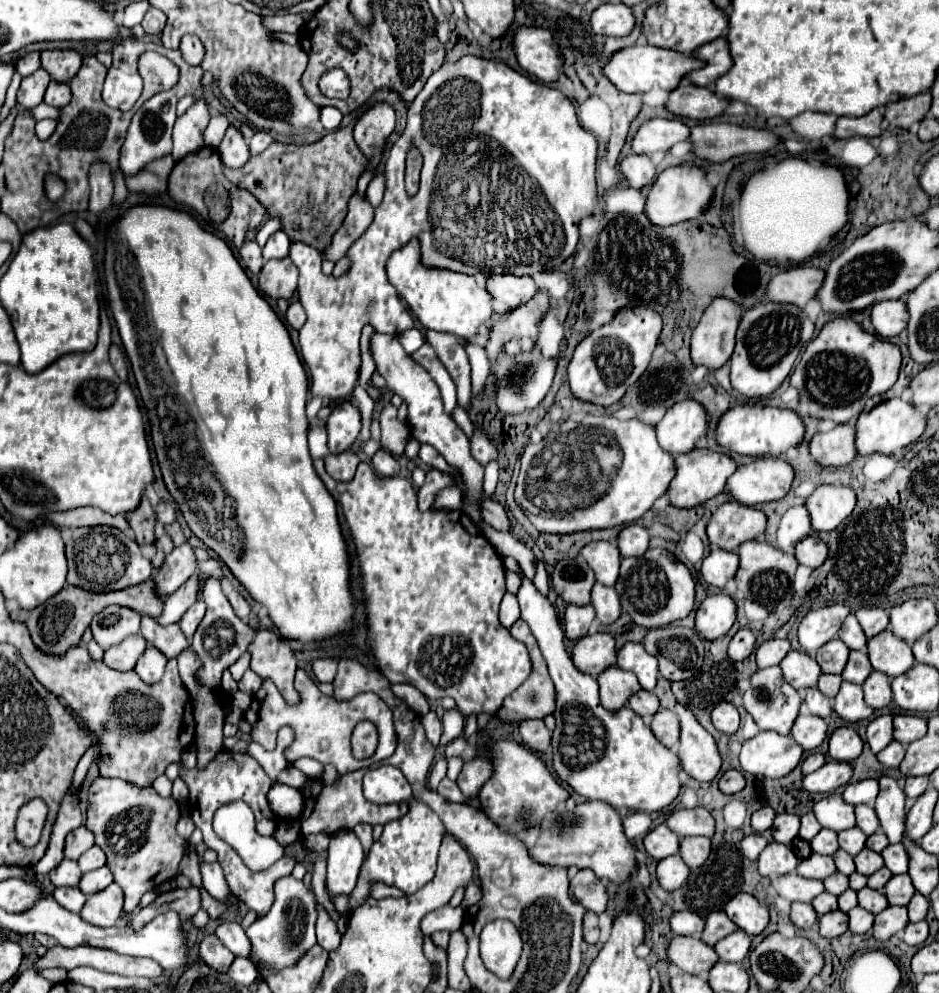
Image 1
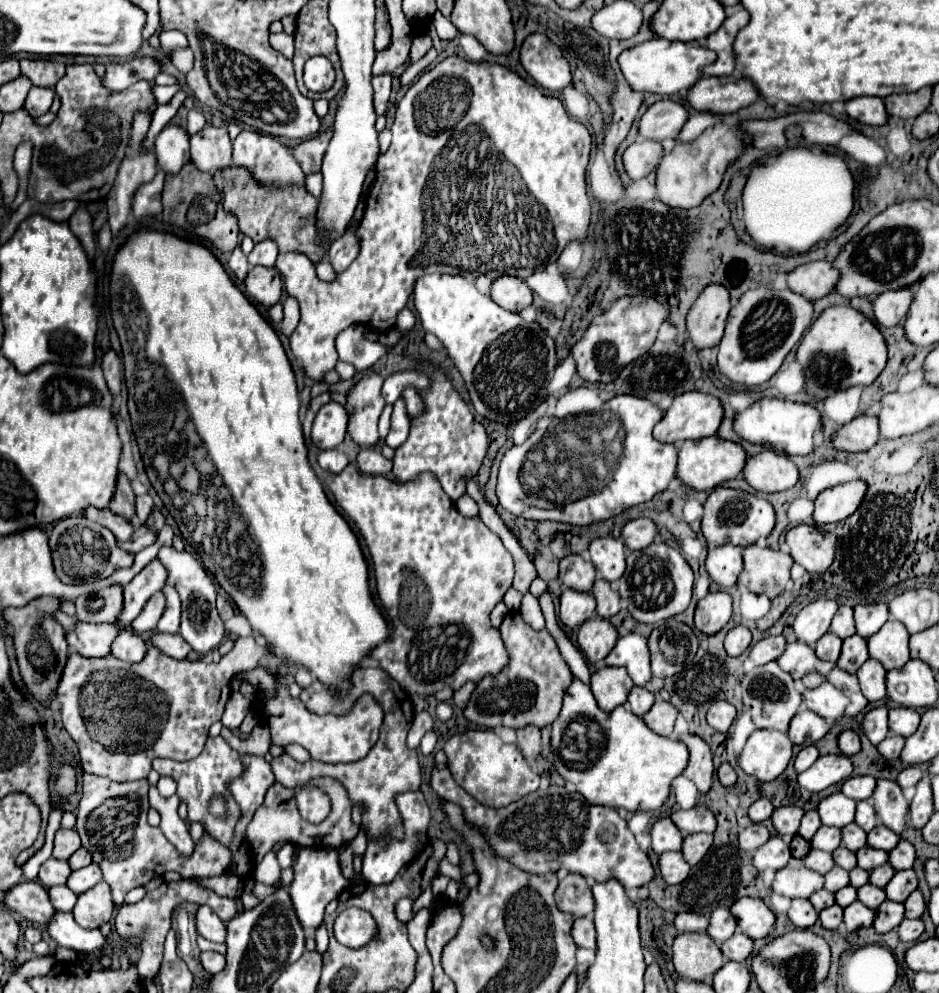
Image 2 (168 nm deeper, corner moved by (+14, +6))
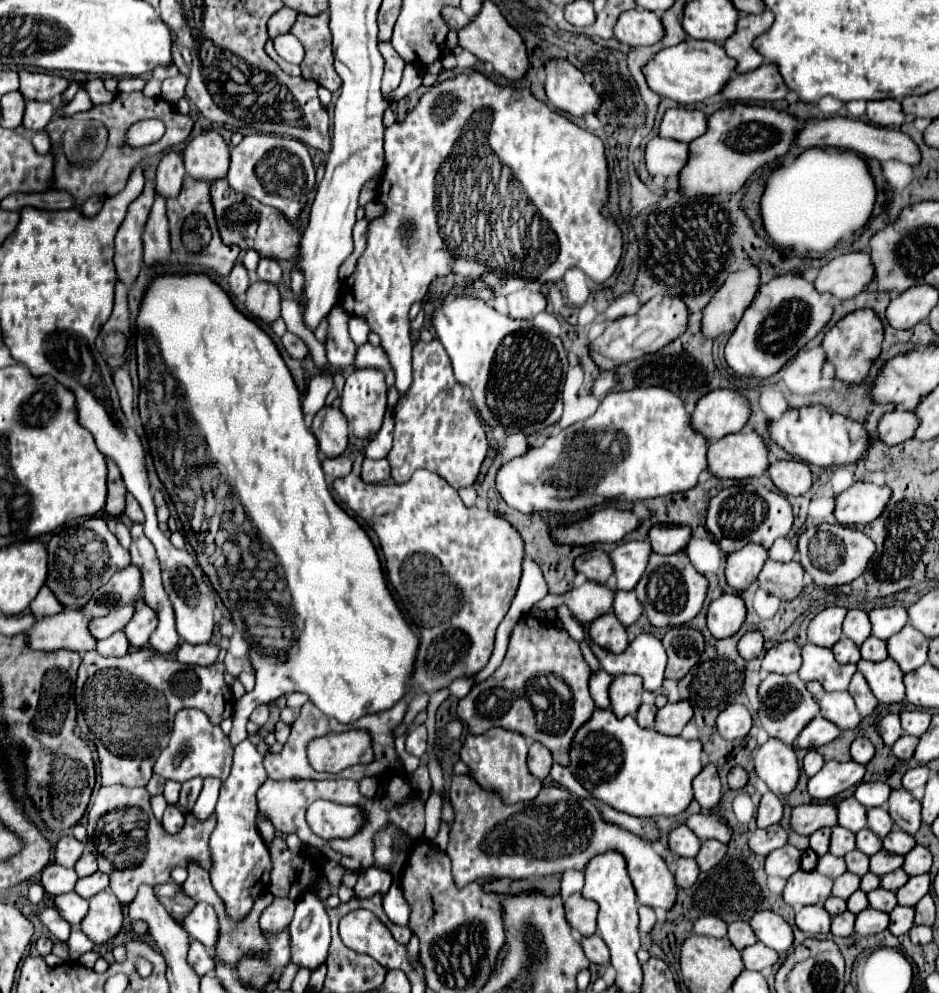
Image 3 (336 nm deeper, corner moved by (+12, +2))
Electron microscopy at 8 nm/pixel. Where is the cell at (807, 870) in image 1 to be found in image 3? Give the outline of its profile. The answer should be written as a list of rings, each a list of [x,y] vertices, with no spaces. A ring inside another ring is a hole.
[[[824,854],[824,856],[818,858],[816,870],[822,872],[824,876],[836,878],[836,876],[840,876],[842,872],[846,872],[846,864],[844,864],[844,858],[836,858],[836,856],[832,856],[832,854]]]

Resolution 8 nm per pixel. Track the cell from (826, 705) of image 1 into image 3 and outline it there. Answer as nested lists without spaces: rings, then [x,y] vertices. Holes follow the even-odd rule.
[[[826,692],[818,704],[820,716],[834,722],[840,730],[852,730],[862,720],[848,692]]]

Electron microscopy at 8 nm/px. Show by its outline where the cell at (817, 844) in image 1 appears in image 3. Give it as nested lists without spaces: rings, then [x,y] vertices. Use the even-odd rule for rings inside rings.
[[[834,826],[832,828],[832,838],[830,838],[830,854],[834,854],[834,856],[846,856],[854,848],[856,848],[854,834],[850,830],[846,830],[846,828]]]

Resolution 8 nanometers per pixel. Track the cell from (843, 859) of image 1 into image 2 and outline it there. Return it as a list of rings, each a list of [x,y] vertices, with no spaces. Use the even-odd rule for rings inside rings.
[[[840,846],[840,848],[834,850],[834,862],[836,862],[838,866],[846,868],[846,870],[852,870],[852,868],[856,868],[856,854],[850,852],[848,848]]]

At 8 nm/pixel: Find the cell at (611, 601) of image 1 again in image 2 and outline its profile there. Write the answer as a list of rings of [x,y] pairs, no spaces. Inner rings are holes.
[[[602,578],[596,580],[594,588],[592,588],[592,594],[598,602],[598,608],[596,612],[604,618],[612,618],[614,614],[620,612],[620,594],[614,590],[614,586]]]

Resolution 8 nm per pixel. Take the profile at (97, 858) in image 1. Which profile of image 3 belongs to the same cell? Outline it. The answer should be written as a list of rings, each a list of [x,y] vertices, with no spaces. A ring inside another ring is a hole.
[[[86,852],[84,856],[80,856],[80,860],[76,862],[74,870],[76,870],[76,874],[78,874],[80,878],[94,874],[94,872],[96,872],[96,858],[94,858],[94,854]]]

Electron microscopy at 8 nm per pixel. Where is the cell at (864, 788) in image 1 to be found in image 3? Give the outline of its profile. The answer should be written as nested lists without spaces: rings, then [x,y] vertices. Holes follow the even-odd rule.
[[[862,782],[856,786],[856,792],[854,792],[854,798],[866,808],[884,806],[888,796],[890,796],[890,786],[884,782],[866,782],[866,784]]]

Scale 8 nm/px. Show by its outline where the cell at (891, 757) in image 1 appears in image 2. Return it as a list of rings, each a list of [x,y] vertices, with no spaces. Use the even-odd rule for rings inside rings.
[[[890,734],[886,740],[882,740],[880,744],[878,744],[878,750],[880,750],[880,754],[884,756],[884,758],[888,758],[888,760],[896,760],[898,756],[900,756],[900,752],[902,752],[902,748],[904,748],[904,738],[902,736],[896,736],[896,734]]]

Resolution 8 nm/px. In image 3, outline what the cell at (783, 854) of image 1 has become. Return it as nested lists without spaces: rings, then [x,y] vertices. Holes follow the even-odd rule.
[[[784,844],[782,848],[770,852],[766,856],[764,870],[768,876],[780,876],[790,878],[800,868],[800,850],[792,844]]]

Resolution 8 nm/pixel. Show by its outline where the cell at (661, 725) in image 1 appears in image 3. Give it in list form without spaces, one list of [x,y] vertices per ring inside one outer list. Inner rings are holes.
[[[686,700],[676,704],[668,702],[664,708],[658,710],[654,720],[654,730],[666,736],[680,736],[682,728],[690,722],[690,718],[692,718],[692,708]]]

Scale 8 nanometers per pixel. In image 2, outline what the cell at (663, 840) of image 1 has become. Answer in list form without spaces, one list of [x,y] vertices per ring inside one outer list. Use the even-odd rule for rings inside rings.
[[[660,818],[654,826],[652,826],[652,850],[656,854],[660,852],[668,852],[668,850],[680,850],[682,848],[682,832],[676,828],[676,824],[670,818]]]

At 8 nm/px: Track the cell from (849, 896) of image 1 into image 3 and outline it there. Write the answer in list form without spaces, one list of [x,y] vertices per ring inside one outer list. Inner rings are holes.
[[[856,890],[856,892],[846,900],[846,904],[848,904],[848,910],[850,910],[852,914],[858,914],[858,912],[862,912],[864,908],[868,908],[868,900],[866,900],[866,894],[864,894],[862,890]]]

